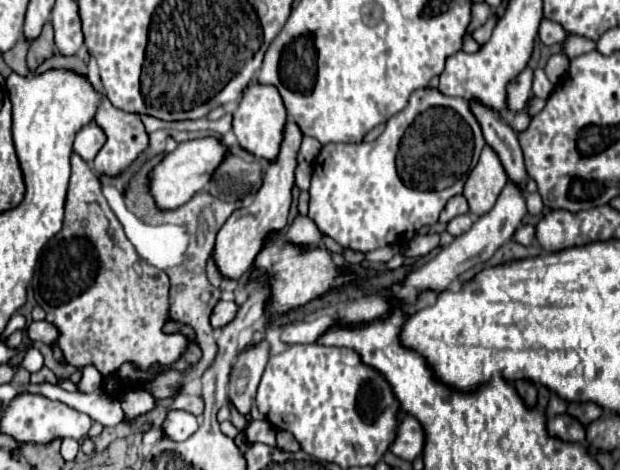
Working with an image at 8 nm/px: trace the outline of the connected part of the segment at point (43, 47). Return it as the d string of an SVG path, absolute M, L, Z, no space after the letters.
M45 23L39 39L33 39L33 41L29 43L29 51L27 51L27 65L29 65L29 69L33 71L43 59L51 57L53 51L55 51L53 27L51 27L51 23Z

